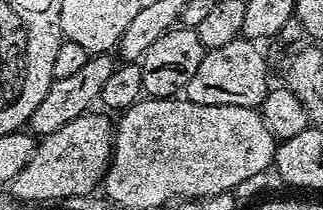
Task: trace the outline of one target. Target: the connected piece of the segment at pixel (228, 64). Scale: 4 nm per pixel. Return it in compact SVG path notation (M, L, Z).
M240 38L226 46L206 49L201 66L190 78L185 89L186 99L201 106L245 106L259 108L267 97L267 60L258 43Z

